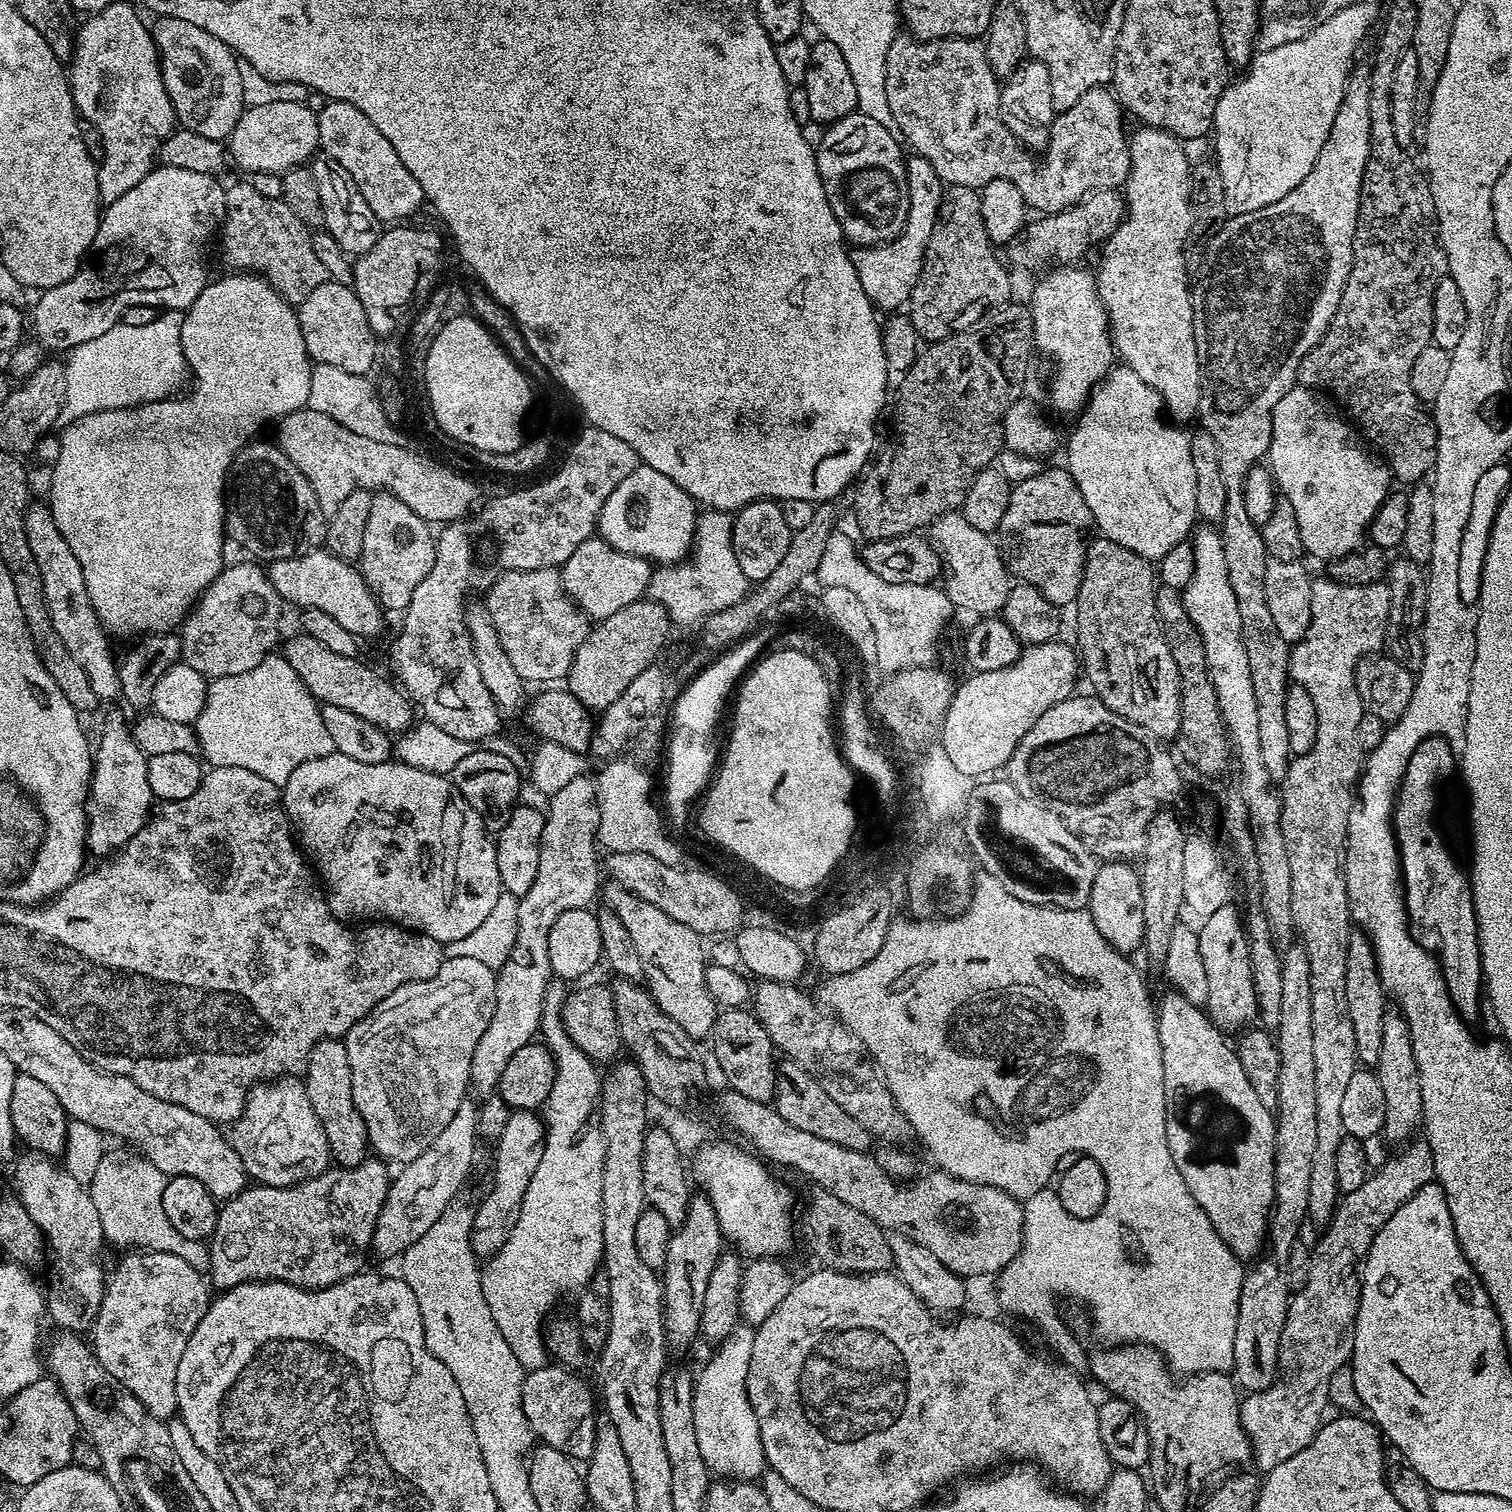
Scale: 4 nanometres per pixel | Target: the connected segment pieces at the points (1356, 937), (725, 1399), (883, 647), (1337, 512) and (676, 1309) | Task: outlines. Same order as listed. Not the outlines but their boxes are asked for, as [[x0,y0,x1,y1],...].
[[1346,930,1388,1066],[692,1326,766,1482],[815,530,954,674],[1266,386,1394,562],[662,1195,725,1349]]

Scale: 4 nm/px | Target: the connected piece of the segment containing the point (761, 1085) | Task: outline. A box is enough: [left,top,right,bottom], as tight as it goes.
[710,1008,777,1104]

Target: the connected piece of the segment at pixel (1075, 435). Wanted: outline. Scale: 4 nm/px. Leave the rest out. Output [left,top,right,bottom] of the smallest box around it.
[1066,366,1198,562]

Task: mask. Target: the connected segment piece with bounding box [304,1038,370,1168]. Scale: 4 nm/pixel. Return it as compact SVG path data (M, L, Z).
M343 1039L319 1040L316 1043L308 1059L304 1089L306 1094L310 1094L310 1106L314 1106L314 1114L318 1114L322 1122L322 1130L326 1130L331 1159L345 1168L353 1168L364 1161L370 1152L368 1131L362 1122L362 1114L358 1114L358 1106L354 1106L352 1075Z

